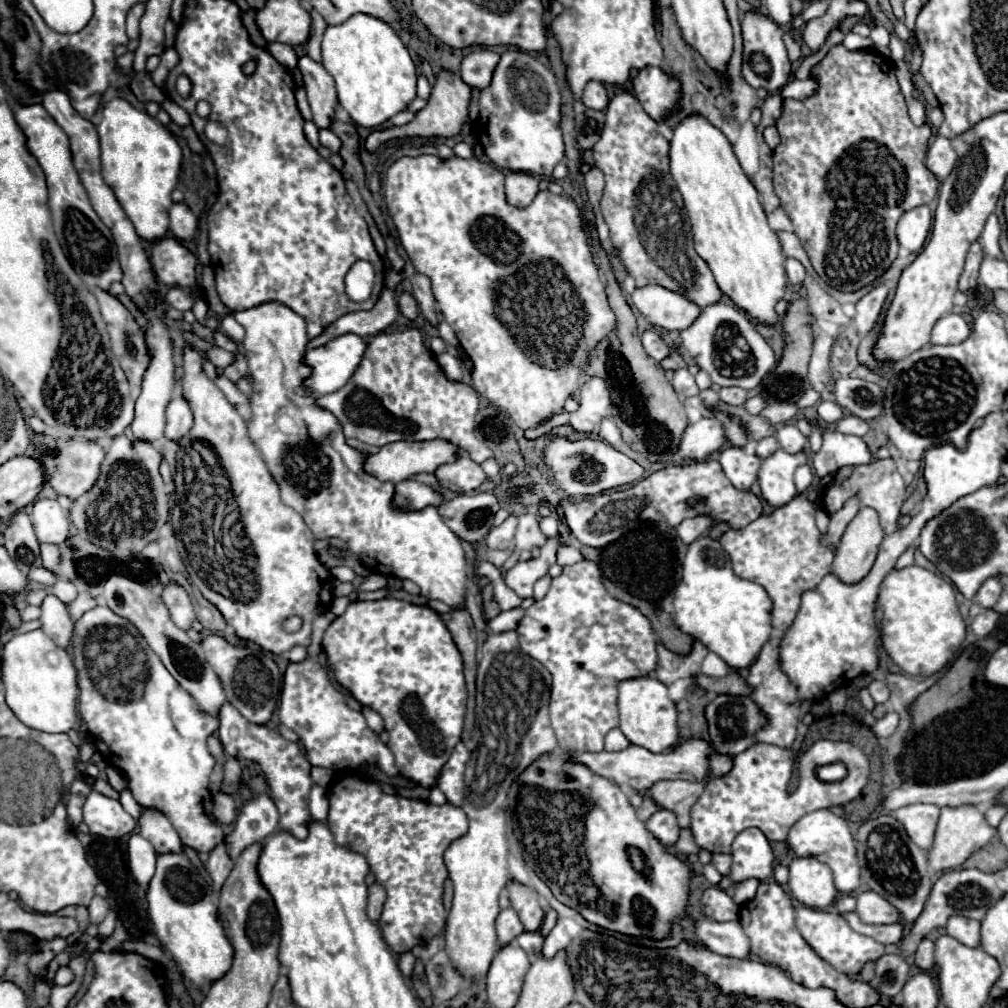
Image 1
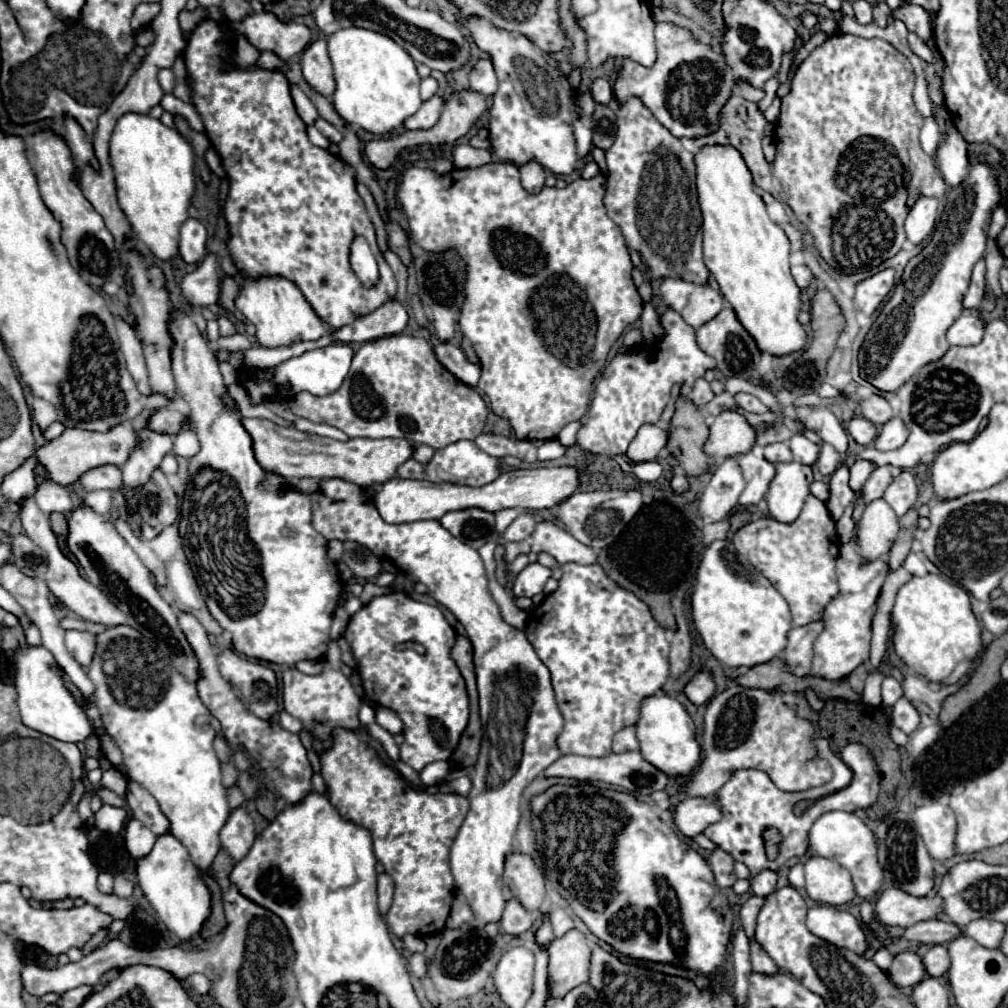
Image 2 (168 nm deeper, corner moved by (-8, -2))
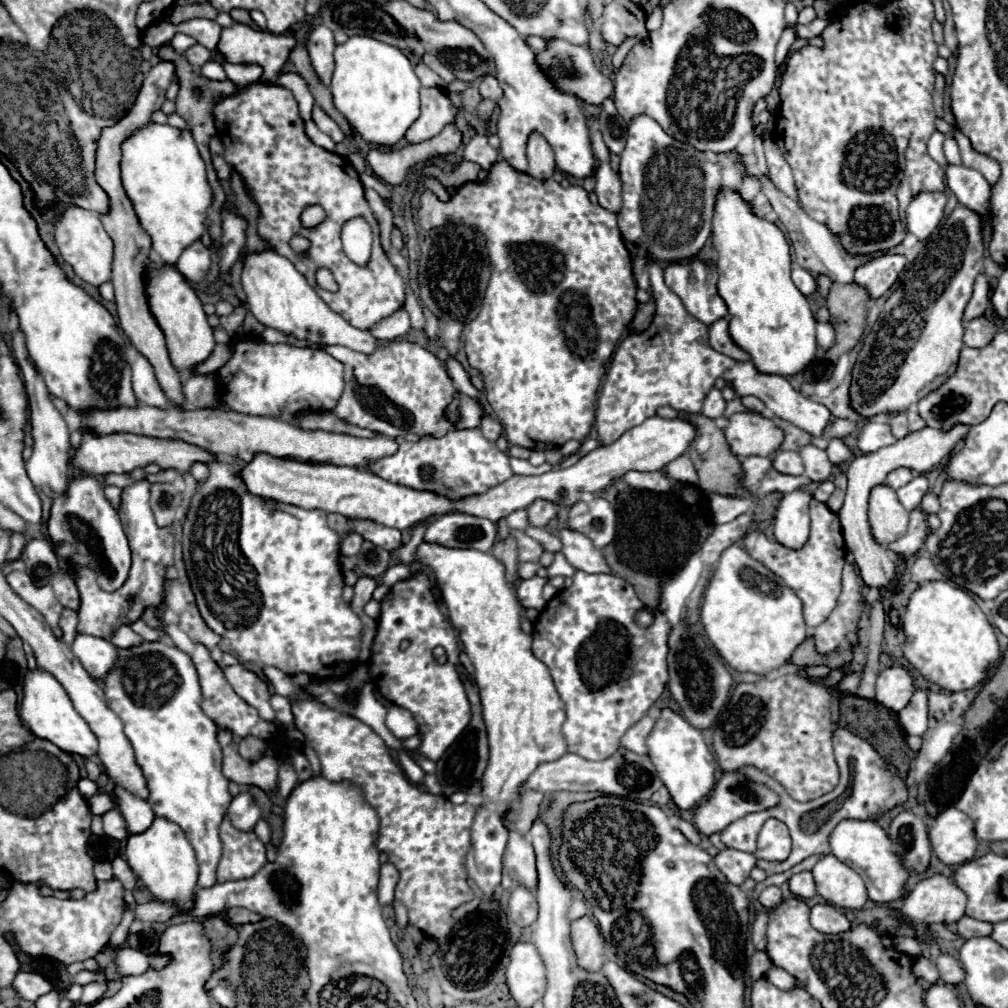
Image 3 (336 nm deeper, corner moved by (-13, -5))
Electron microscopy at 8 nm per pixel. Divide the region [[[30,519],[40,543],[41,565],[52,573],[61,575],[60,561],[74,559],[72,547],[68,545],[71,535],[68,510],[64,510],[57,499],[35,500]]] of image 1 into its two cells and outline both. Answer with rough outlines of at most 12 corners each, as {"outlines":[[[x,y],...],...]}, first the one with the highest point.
{"outlines":[[[57,499],[35,500],[30,519],[40,544],[74,559],[68,510]],[[40,544],[41,565],[61,575],[60,548]]]}

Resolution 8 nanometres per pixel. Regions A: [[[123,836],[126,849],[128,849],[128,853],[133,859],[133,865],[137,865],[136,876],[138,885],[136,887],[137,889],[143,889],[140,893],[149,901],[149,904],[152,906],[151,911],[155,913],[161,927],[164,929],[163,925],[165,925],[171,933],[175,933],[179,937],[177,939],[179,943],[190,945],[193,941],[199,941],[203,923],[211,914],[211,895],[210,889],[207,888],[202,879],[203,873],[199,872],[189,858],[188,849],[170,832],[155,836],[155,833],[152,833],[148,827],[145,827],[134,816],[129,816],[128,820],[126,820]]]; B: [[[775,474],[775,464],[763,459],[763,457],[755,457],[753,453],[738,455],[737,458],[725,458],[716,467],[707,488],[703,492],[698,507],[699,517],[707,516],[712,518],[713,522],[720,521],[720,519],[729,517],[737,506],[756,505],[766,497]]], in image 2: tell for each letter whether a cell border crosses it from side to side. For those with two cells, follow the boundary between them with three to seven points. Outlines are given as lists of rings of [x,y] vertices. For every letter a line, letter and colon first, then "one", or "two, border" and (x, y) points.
A: two, border (156, 836), (150, 850), (145, 855), (133, 860)
B: two, border (736, 458), (735, 460), (745, 482), (745, 486), (737, 499), (738, 505)

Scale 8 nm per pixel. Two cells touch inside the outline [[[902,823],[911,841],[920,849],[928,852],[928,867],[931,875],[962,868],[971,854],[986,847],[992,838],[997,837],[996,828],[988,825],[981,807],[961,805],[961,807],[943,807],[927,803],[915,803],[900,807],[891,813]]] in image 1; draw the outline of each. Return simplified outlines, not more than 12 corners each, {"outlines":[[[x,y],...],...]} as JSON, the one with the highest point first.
{"outlines":[[[915,803],[892,816],[911,841],[928,852],[934,841],[941,808]],[[943,807],[931,875],[962,868],[997,837],[981,807]]]}

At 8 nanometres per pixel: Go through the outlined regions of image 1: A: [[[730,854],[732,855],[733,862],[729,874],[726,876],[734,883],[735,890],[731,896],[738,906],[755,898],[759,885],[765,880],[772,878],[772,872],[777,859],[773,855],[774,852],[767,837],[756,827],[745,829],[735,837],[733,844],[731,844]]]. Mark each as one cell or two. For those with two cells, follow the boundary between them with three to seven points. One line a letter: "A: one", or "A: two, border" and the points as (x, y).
A: two, border (762, 881), (752, 877), (745, 878), (734, 884)

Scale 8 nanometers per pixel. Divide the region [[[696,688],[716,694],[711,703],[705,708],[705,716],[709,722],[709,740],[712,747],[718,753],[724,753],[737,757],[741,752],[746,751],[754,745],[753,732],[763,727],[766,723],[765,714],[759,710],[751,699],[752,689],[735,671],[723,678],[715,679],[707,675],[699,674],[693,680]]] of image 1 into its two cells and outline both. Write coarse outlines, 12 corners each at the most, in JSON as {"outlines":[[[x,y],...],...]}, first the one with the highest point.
{"outlines":[[[735,671],[721,679],[699,674],[693,685],[716,695],[751,696]],[[716,695],[705,708],[709,740],[737,757],[766,723],[751,696]]]}

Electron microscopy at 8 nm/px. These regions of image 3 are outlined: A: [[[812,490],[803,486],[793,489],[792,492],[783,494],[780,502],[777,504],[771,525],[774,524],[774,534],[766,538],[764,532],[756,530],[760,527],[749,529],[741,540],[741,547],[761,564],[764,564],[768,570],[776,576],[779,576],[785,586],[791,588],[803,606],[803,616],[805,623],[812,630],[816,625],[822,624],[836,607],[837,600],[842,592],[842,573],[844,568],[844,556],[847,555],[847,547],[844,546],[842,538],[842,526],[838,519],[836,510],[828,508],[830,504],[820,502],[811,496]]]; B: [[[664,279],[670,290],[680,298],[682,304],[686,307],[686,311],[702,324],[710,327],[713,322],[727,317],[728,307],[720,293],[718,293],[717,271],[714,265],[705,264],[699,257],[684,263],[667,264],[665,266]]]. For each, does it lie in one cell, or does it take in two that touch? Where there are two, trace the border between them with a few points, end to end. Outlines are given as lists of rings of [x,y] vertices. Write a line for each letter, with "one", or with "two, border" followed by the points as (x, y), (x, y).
A: two, border (812, 498), (808, 505), (810, 518), (808, 536), (799, 547), (789, 547), (771, 537)
B: one

